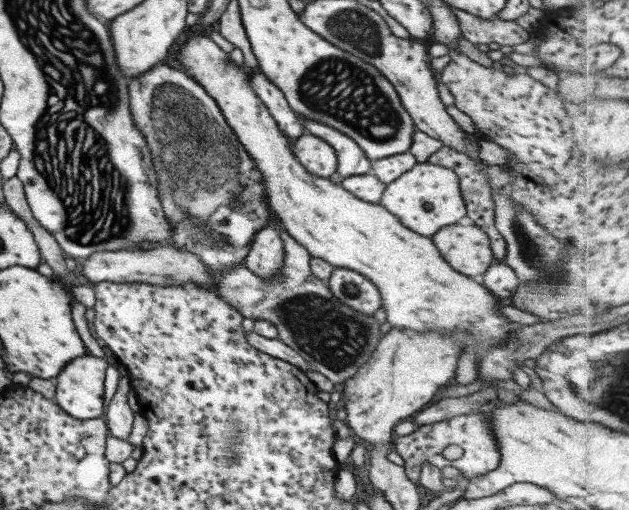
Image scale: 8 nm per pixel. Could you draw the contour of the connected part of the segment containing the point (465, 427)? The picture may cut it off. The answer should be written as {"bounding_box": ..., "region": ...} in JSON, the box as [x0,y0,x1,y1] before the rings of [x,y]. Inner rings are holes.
{"bounding_box":[392,410,499,485],"region":[[[480,410],[478,413],[470,413],[445,419],[438,423],[418,426],[410,435],[404,437],[394,436],[392,440],[393,450],[400,455],[402,459],[403,470],[406,477],[414,484],[418,485],[421,465],[427,461],[439,470],[442,467],[454,467],[458,469],[464,479],[484,475],[493,469],[499,462],[498,444],[492,436],[491,423],[487,420],[487,415]],[[460,447],[460,457],[446,459],[444,453],[446,449]]]}

